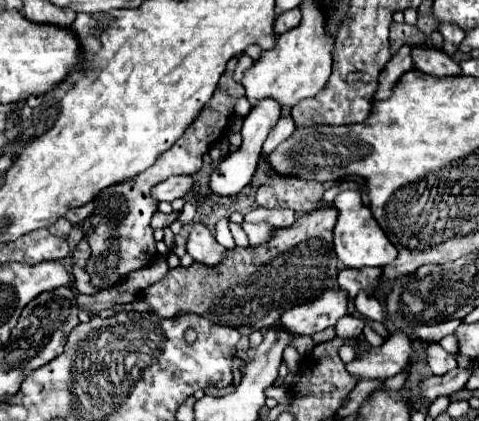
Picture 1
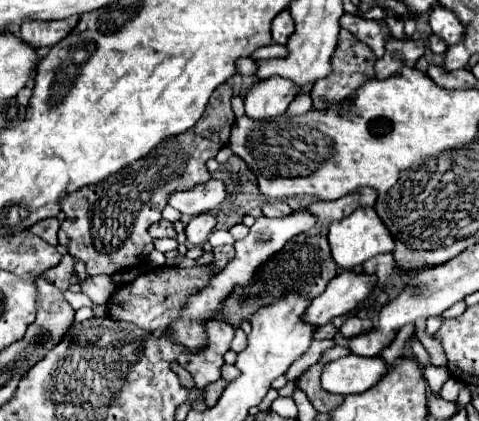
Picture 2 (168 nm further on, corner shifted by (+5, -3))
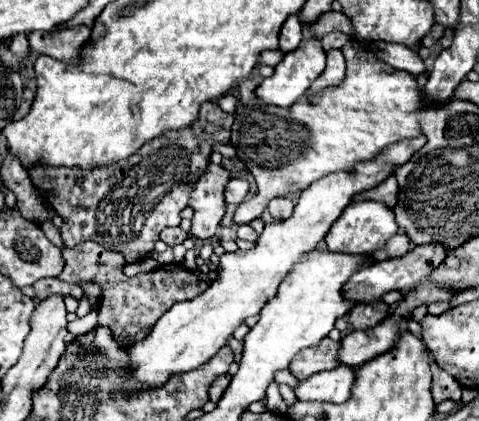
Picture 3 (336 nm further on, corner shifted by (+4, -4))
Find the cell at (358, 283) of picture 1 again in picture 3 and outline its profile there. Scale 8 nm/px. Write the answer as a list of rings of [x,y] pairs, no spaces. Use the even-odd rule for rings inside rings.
[[[401,232],[397,236],[393,236],[393,240],[389,240],[389,244],[381,250],[381,252],[373,252],[371,258],[373,262],[381,262],[381,260],[389,260],[389,258],[399,258],[409,250],[409,240],[405,240],[405,236],[401,236]]]

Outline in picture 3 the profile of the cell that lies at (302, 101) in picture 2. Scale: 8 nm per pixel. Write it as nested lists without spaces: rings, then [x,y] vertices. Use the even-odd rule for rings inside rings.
[[[331,50],[327,54],[327,68],[323,70],[323,74],[309,86],[307,96],[313,96],[317,92],[321,92],[325,86],[335,86],[341,84],[345,78],[345,58],[341,54],[341,50]]]

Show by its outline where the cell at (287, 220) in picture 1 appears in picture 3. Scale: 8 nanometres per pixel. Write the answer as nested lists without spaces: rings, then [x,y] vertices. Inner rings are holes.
[[[273,198],[267,206],[269,214],[273,220],[283,220],[283,218],[289,218],[291,212],[293,212],[293,202],[289,198]]]

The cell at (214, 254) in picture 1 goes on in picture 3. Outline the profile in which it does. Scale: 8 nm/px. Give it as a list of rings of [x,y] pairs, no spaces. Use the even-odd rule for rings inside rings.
[[[209,164],[207,172],[197,182],[197,188],[189,196],[189,206],[195,210],[191,234],[201,240],[215,236],[219,222],[225,214],[223,190],[229,182],[229,172],[223,166]]]

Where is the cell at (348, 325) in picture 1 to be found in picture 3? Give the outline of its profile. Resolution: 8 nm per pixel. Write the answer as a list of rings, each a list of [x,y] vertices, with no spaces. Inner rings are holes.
[[[379,300],[377,304],[357,304],[357,306],[353,306],[351,312],[347,314],[347,320],[355,330],[367,330],[367,328],[377,326],[387,314],[389,314],[389,306]]]

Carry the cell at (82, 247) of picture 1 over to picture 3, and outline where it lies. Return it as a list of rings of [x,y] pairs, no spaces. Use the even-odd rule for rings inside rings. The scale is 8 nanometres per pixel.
[[[41,278],[41,280],[37,280],[37,284],[33,288],[41,300],[49,298],[51,294],[71,294],[77,300],[83,296],[83,290],[79,286],[63,282],[59,278]]]

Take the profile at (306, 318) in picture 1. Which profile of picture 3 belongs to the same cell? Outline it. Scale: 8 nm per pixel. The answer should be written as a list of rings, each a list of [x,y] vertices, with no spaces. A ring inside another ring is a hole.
[[[423,244],[423,246],[413,246],[405,256],[401,258],[393,258],[393,260],[383,260],[383,262],[375,262],[369,266],[363,266],[361,270],[357,270],[349,282],[343,286],[343,296],[345,300],[353,302],[353,304],[373,304],[377,300],[381,300],[381,296],[385,292],[391,290],[413,290],[419,284],[427,282],[431,278],[431,272],[441,264],[441,260],[445,260],[447,252],[439,246],[439,244]]]

